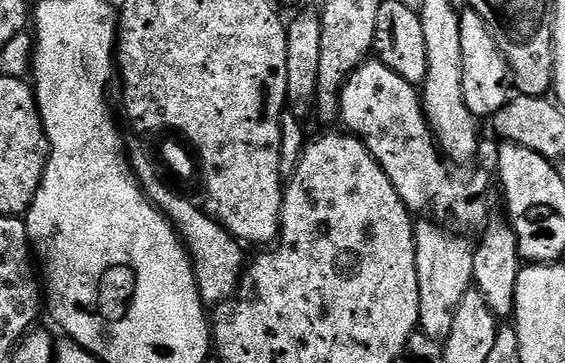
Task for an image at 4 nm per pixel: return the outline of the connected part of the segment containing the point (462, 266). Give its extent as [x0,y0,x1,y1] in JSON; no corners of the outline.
[413,224,474,338]

